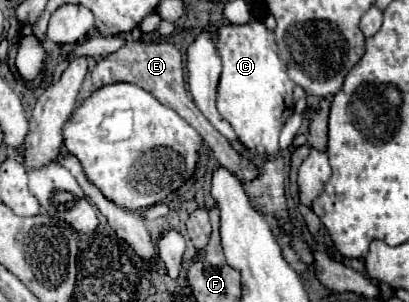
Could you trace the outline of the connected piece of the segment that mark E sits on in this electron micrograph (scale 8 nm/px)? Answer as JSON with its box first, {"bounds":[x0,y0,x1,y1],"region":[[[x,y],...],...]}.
{"bounds":[93,39,257,181],"region":[[[129,39],[125,47],[107,55],[105,59],[101,59],[93,69],[93,85],[97,89],[111,85],[111,83],[133,83],[133,85],[139,85],[141,89],[149,91],[163,105],[171,107],[175,113],[179,113],[189,125],[193,125],[201,133],[203,141],[209,145],[209,149],[213,151],[213,155],[221,167],[233,171],[237,177],[241,177],[245,181],[249,181],[257,175],[257,165],[249,157],[241,157],[239,153],[235,153],[231,149],[231,145],[227,143],[227,139],[217,129],[213,129],[213,125],[201,115],[201,111],[195,107],[193,99],[187,95],[185,77],[183,77],[183,59],[181,59],[181,53],[171,43],[165,43],[165,41],[145,43],[145,41]]]}

